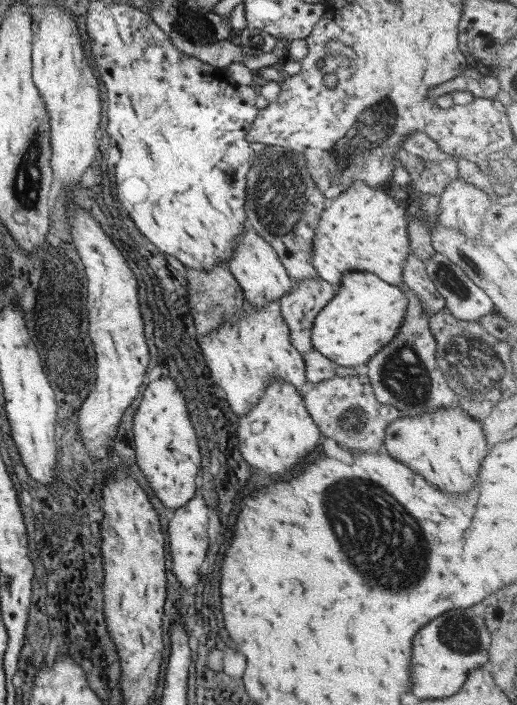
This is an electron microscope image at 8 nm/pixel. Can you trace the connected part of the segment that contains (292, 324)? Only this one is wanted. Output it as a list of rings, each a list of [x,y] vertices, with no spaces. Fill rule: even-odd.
[[[318,277],[292,281],[294,286],[280,298],[281,315],[287,322],[291,343],[304,354],[314,349],[311,343],[314,319],[332,300],[334,288]]]

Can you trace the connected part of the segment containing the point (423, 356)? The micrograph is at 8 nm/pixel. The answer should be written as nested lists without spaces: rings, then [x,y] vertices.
[[[404,282],[397,284],[408,298],[406,320],[392,339],[368,362],[368,376],[377,402],[395,406],[404,416],[436,412],[440,407],[460,407],[458,394],[447,383],[445,372],[438,366],[437,344],[429,327],[429,317],[420,297]]]

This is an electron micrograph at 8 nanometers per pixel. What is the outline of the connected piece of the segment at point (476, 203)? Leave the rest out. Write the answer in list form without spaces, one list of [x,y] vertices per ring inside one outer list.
[[[460,177],[453,179],[439,194],[439,209],[435,218],[442,226],[455,228],[470,240],[479,240],[482,218],[493,203],[488,195]]]

